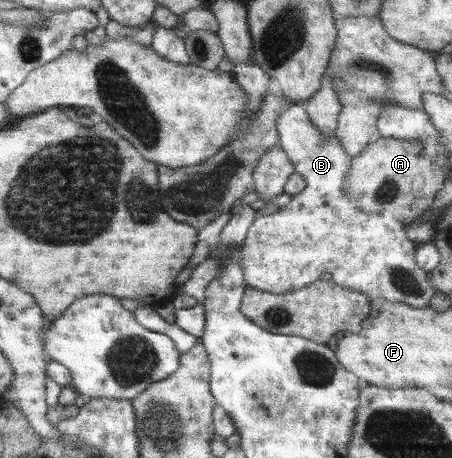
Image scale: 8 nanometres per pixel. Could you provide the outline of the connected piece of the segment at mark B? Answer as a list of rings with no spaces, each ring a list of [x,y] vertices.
[[[302,104],[287,107],[276,120],[279,146],[287,153],[294,169],[305,180],[305,188],[286,207],[273,214],[257,214],[243,242],[241,266],[249,287],[273,294],[304,287],[315,282],[323,274],[331,274],[331,280],[343,288],[356,290],[371,301],[384,298],[389,302],[403,302],[413,308],[427,308],[434,300],[436,288],[427,272],[417,266],[414,254],[416,243],[406,235],[406,226],[389,213],[365,212],[348,194],[347,171],[351,170],[351,156],[347,154],[336,134],[326,138],[311,122]]]

